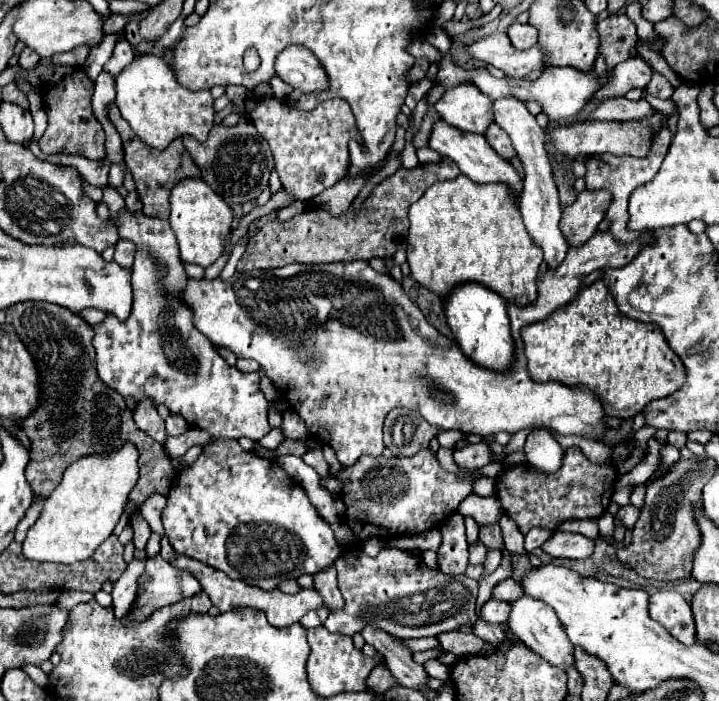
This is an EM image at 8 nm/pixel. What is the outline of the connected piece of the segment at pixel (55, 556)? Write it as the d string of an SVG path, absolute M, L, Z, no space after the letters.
M125 444L119 452L109 456L85 456L65 470L61 484L45 500L37 522L29 528L23 542L23 554L37 562L59 562L73 564L93 556L97 546L113 534L127 496L137 484L137 448Z

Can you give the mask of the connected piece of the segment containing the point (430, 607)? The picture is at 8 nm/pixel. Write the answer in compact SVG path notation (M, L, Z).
M383 546L377 558L369 558L363 550L351 550L335 560L335 568L345 606L329 612L323 622L329 632L355 636L371 622L397 638L423 638L459 630L461 626L473 626L477 620L475 600L479 582L463 574L447 576L431 570L417 552Z

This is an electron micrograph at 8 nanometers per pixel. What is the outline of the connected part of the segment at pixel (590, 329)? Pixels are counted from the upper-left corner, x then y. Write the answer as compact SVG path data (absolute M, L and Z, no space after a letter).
M597 280L591 286L581 288L579 294L569 304L565 304L565 308L553 312L553 316L547 316L541 322L521 328L521 338L525 346L527 368L533 380L537 382L557 380L565 386L585 386L591 392L595 392L599 400L603 400L603 412L613 418L621 418L621 420L633 418L651 400L665 398L677 392L685 384L683 362L669 348L659 326L641 324L621 314L603 280Z

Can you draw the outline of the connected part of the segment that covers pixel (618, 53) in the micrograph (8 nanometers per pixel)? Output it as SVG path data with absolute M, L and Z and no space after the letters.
M625 12L611 14L597 24L599 54L605 58L607 68L615 68L619 62L631 58L633 46L639 40L635 24Z

